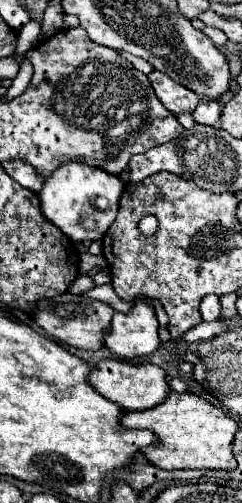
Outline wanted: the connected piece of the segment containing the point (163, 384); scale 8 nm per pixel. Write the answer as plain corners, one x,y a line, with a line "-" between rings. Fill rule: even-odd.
101,360
95,364
95,368
89,374
89,384
107,400
111,400
113,404
121,406
123,410
147,410
147,408
155,408
157,404
161,404
165,400
165,396
169,394
169,384
165,380
165,372
149,362
143,364
129,364
123,360

